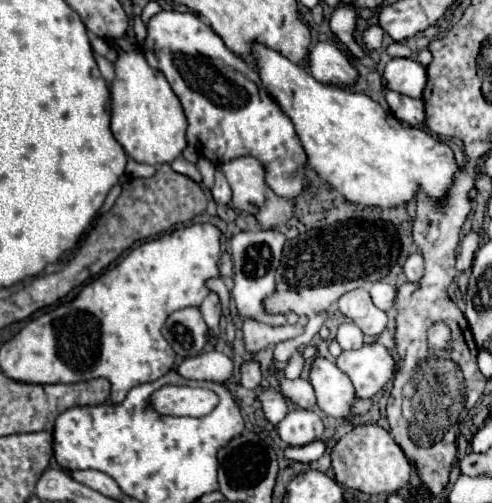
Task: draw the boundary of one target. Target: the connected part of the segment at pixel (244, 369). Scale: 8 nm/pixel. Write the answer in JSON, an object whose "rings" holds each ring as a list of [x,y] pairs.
{"rings":[[[253,357],[242,365],[240,375],[240,383],[242,386],[252,388],[252,390],[256,390],[260,386],[262,373],[259,363]]]}

